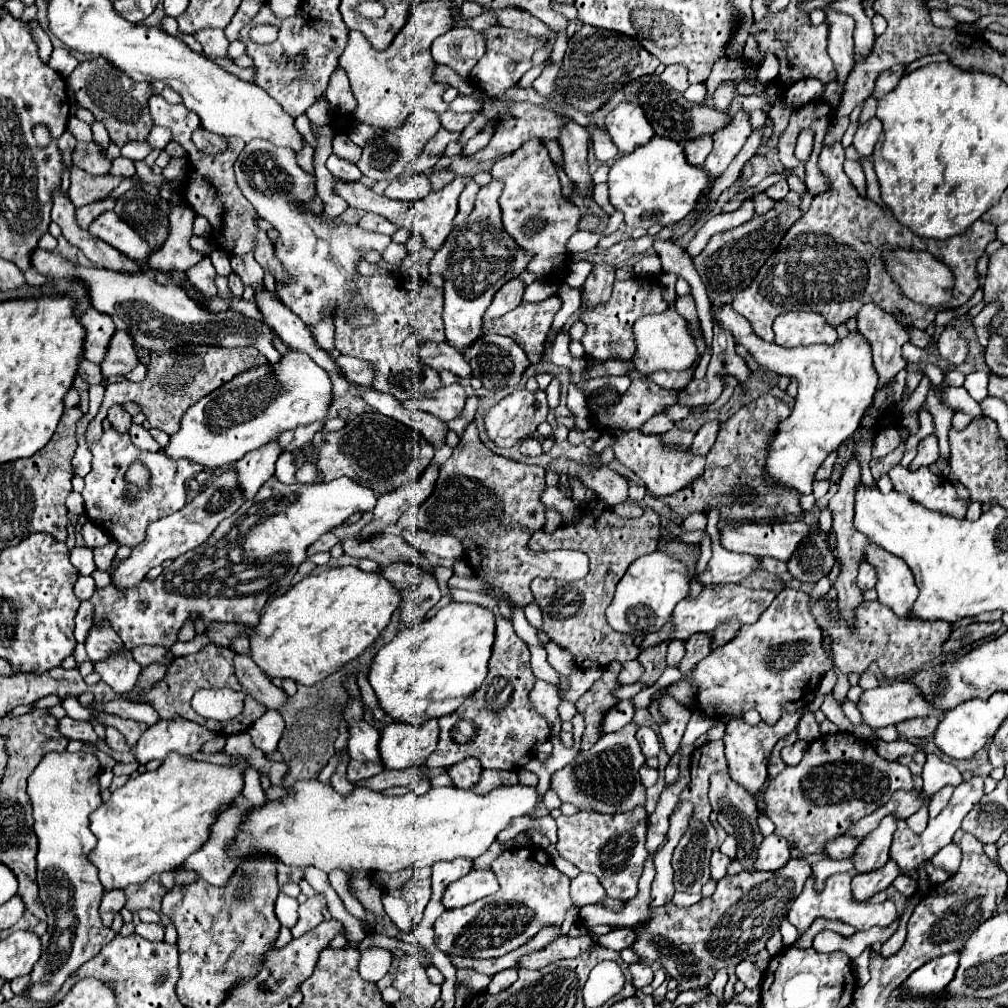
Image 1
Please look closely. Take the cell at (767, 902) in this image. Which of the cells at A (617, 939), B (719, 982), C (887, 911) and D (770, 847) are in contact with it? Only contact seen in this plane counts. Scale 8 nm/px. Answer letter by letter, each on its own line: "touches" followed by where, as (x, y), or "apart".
A: touches (635, 938)
B: touches (716, 972)
C: touches (797, 896)
D: touches (771, 870)

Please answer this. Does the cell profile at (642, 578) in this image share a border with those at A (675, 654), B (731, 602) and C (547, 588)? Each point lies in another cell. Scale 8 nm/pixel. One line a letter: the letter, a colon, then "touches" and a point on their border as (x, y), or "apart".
A: apart
B: touches (676, 605)
C: touches (614, 593)

